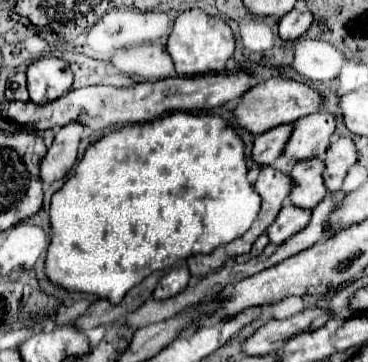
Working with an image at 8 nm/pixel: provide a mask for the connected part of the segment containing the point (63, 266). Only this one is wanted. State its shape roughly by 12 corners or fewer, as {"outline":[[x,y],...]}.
{"outline":[[237,132],[103,136],[51,198],[45,276],[119,304],[245,234]]}

